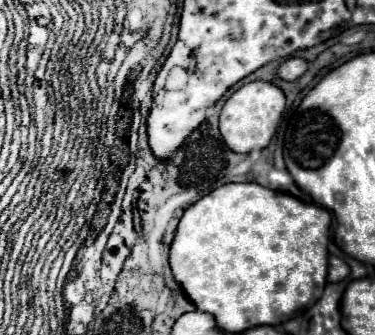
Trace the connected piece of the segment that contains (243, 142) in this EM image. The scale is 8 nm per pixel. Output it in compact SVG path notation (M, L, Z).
M254 81L242 85L236 93L230 95L220 113L220 135L228 145L228 149L234 153L250 153L266 149L278 129L284 107L286 107L286 97L276 85L266 81Z

